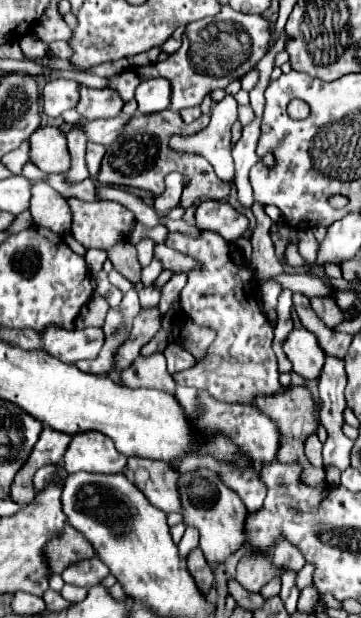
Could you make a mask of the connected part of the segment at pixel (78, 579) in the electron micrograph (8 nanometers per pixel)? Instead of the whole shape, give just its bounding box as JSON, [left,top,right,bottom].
[62,556,108,586]

